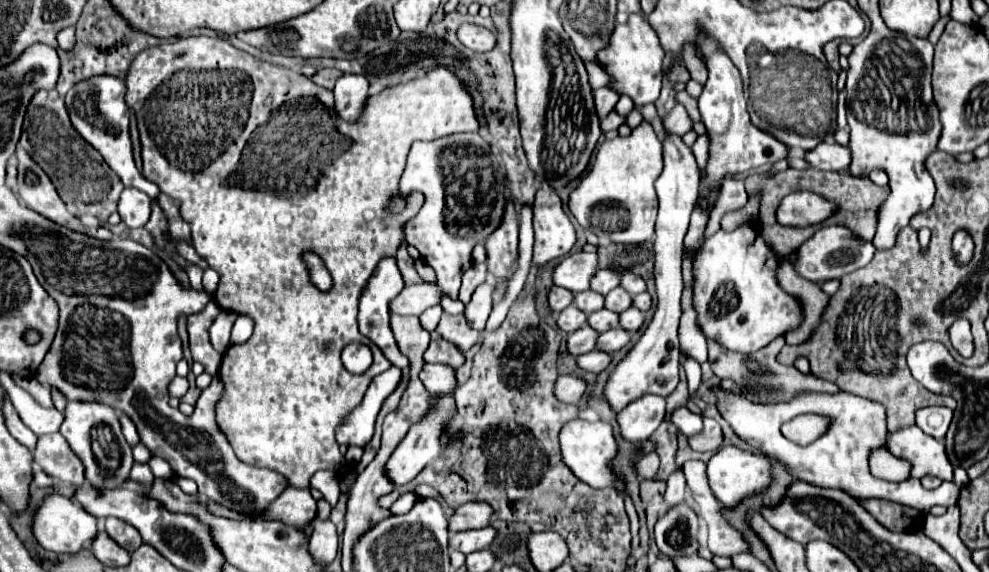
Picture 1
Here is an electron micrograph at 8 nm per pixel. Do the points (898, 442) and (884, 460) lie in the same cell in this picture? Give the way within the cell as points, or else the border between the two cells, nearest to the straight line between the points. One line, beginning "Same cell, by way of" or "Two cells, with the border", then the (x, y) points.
Two cells, with the border (885, 447), (898, 459), (911, 463), (909, 478)

